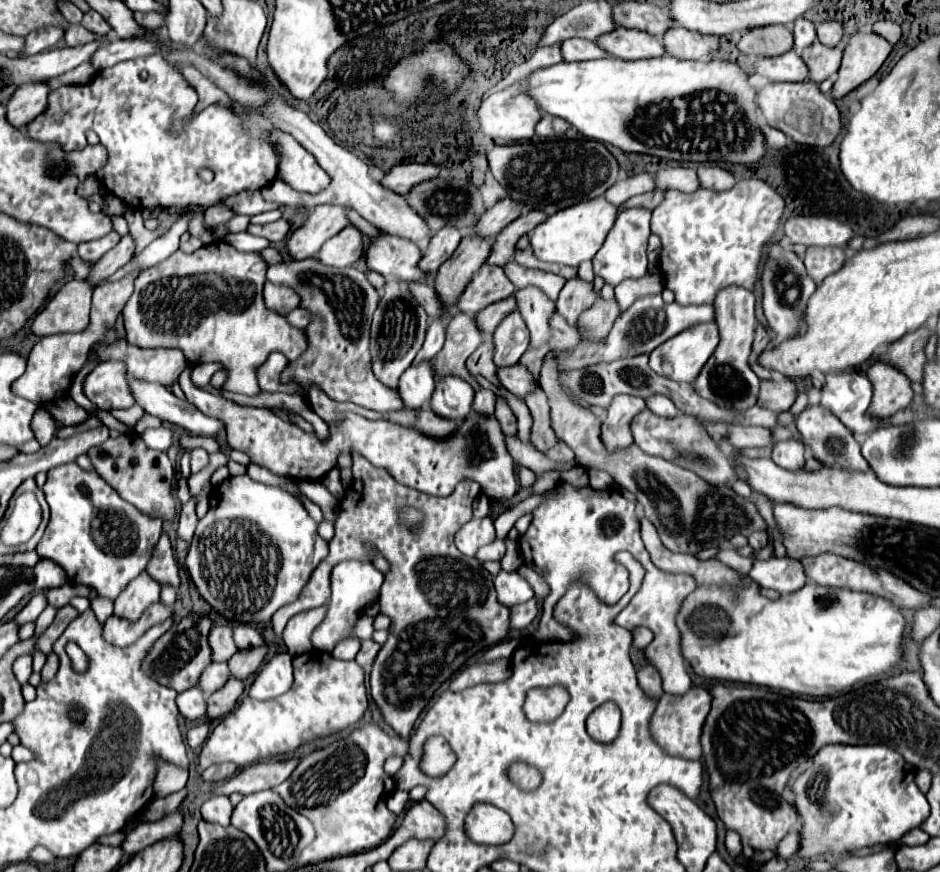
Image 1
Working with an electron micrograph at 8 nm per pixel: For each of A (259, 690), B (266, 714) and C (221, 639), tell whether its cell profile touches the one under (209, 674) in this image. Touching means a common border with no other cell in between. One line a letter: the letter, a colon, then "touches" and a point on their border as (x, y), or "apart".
A: apart
B: apart
C: touches (219, 662)

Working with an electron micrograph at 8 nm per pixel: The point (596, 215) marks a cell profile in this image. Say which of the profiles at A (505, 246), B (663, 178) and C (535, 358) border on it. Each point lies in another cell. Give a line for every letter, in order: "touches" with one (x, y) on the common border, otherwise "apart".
A: touches (536, 225)
B: apart
C: apart

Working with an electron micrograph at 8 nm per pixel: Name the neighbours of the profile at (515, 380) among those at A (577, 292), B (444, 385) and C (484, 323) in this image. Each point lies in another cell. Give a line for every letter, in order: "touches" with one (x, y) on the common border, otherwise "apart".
A: apart
B: apart
C: apart

